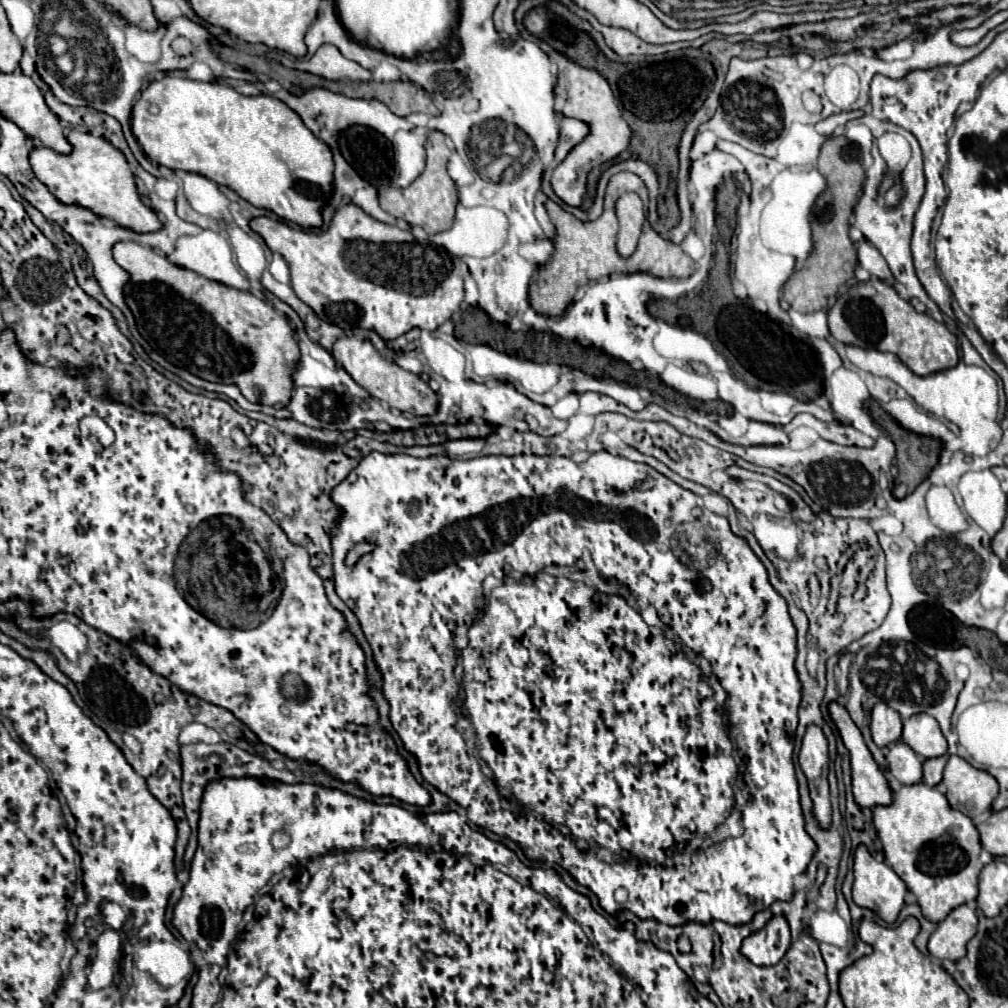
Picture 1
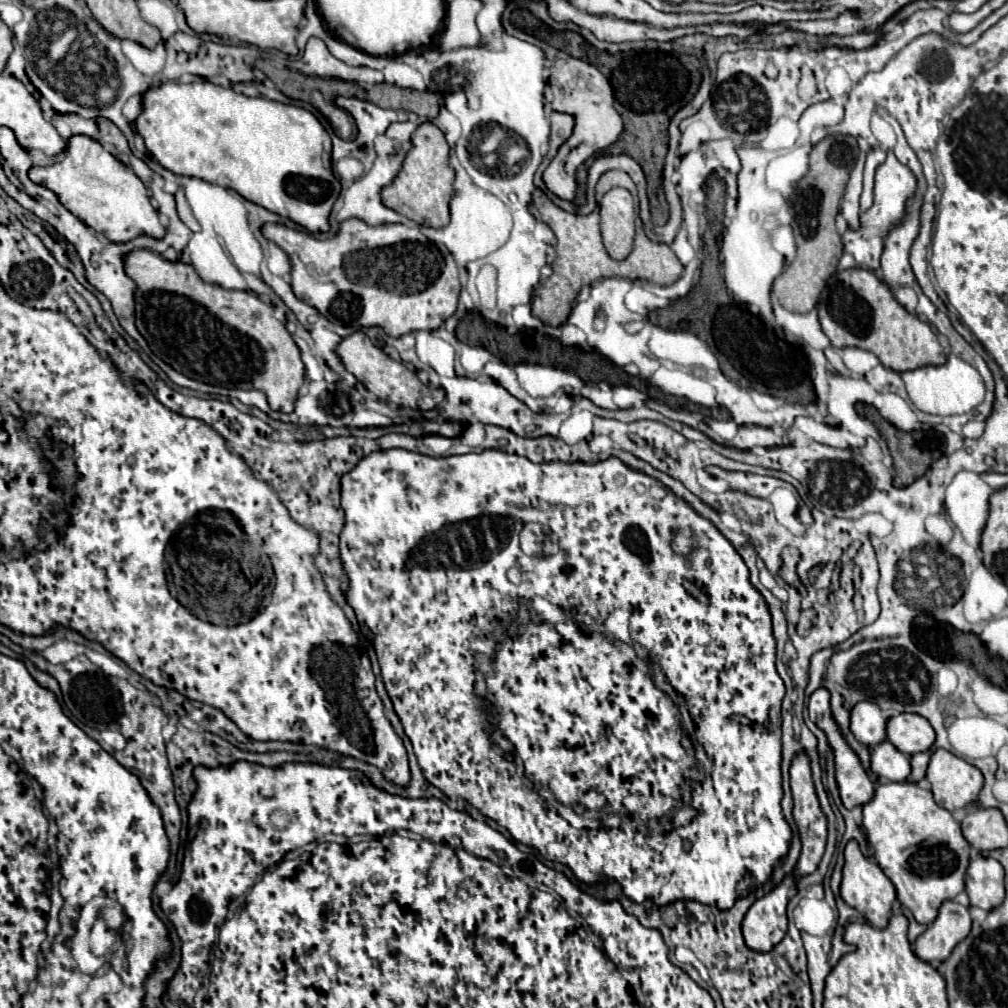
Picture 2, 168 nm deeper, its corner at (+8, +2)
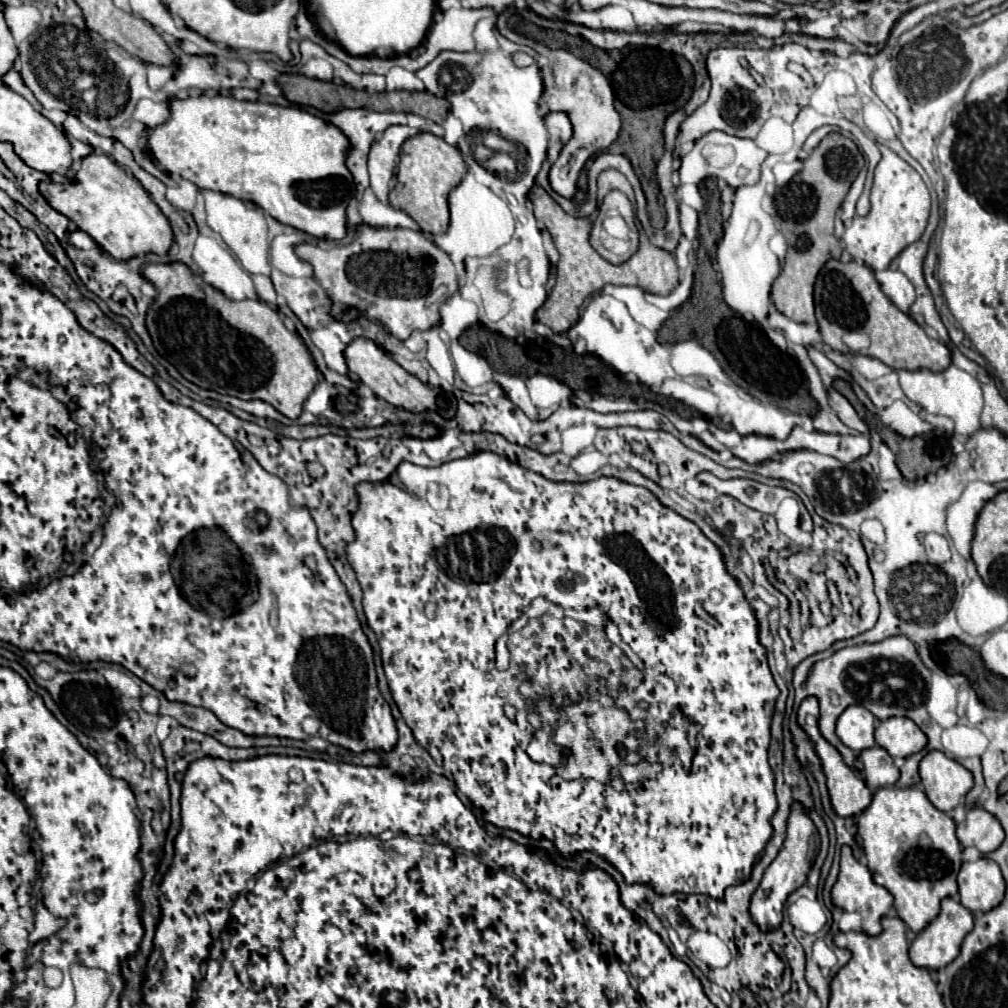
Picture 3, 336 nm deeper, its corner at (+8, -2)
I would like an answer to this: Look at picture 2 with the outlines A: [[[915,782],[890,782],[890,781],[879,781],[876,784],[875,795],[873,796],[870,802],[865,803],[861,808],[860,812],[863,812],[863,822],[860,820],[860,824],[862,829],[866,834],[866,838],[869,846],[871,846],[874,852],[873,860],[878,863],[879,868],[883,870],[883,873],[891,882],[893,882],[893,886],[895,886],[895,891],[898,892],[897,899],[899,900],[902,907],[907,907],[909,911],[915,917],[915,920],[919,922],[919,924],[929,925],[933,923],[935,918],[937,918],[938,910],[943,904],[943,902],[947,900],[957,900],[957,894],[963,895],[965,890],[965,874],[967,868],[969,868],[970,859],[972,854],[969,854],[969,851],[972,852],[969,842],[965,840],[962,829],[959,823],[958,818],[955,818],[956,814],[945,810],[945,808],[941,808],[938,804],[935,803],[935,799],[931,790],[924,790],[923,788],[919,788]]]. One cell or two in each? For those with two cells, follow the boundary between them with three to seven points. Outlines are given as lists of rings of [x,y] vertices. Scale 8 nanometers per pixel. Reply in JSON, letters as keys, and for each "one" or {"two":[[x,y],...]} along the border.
{"A":"one"}

